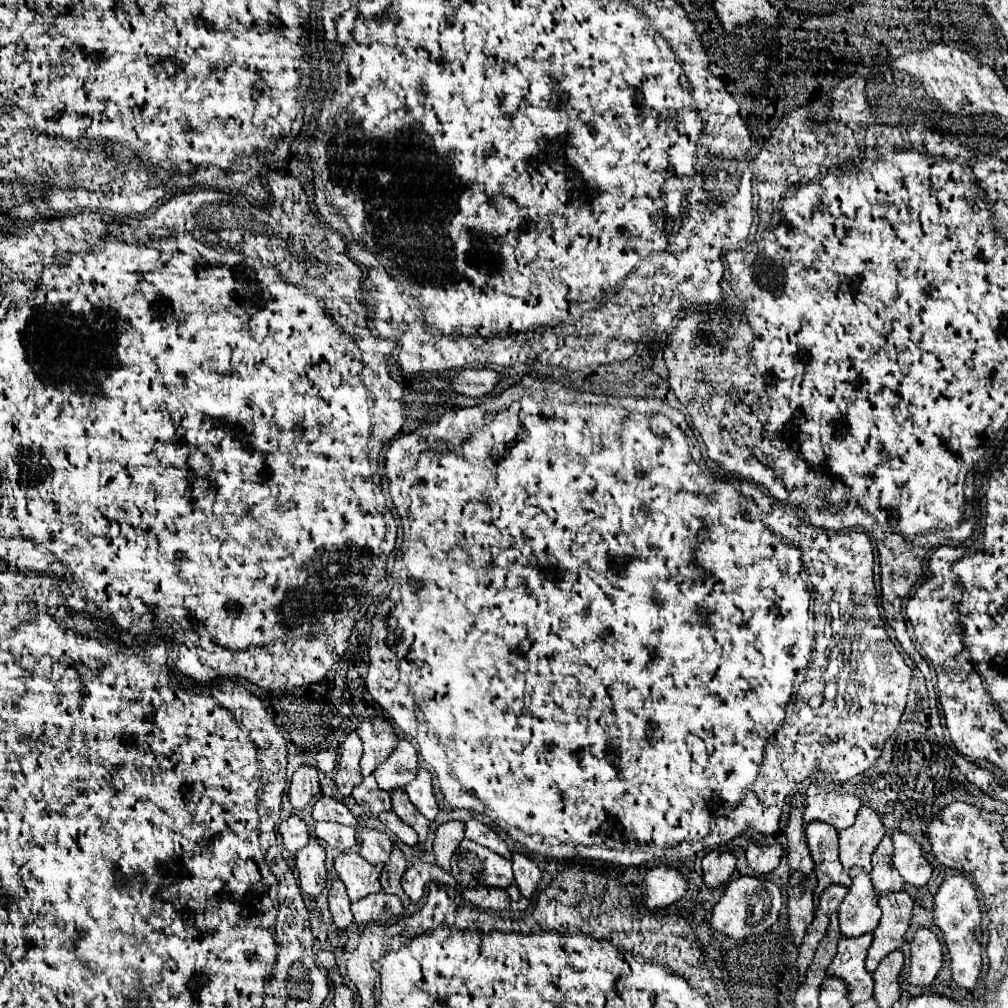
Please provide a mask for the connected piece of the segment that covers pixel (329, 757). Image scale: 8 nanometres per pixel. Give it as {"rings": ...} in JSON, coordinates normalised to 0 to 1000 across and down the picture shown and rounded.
{"rings":[[[339,738],[337,742],[333,744],[327,744],[327,742],[317,742],[313,746],[313,752],[314,757],[314,762],[317,766],[329,766],[334,759],[334,754],[339,747]]]}

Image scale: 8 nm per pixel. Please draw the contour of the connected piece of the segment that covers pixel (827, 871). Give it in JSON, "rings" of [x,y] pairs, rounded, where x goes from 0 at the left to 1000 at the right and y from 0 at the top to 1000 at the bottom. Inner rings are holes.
{"rings":[[[806,815],[800,819],[800,837],[804,843],[804,849],[808,853],[808,865],[812,871],[812,877],[808,881],[808,895],[812,897],[812,891],[817,881],[825,877],[843,879],[841,865],[833,859],[831,847],[829,847],[829,829],[831,825],[825,823],[825,819],[817,815]]]}

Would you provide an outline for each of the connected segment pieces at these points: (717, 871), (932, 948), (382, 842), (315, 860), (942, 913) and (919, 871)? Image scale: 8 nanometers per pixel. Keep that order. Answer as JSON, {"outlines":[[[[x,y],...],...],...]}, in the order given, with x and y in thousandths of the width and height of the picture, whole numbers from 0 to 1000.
{"outlines":[[[[722,843],[702,845],[696,851],[696,873],[702,881],[712,881],[724,873],[730,863],[730,851]]],[[[911,923],[905,931],[903,940],[903,960],[899,974],[905,978],[923,978],[935,960],[935,938],[927,925]]],[[[359,821],[357,825],[357,849],[367,857],[381,857],[389,845],[389,833],[379,823]]],[[[308,835],[294,847],[298,881],[308,889],[317,889],[323,879],[323,847],[315,835]]],[[[954,867],[937,873],[927,889],[925,917],[937,929],[937,937],[942,946],[944,972],[954,980],[966,980],[968,970],[972,966],[972,911],[974,905],[970,901],[970,891],[964,875]]],[[[887,827],[885,837],[885,859],[893,865],[899,877],[915,881],[925,869],[925,859],[919,855],[911,835],[901,831],[901,827]]]]}

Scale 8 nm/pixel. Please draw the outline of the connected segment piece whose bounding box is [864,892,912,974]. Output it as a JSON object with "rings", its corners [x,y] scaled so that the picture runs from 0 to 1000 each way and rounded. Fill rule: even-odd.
{"rings":[[[899,885],[877,887],[871,891],[871,899],[875,903],[875,911],[867,923],[867,933],[861,940],[857,956],[863,966],[869,962],[877,948],[881,948],[885,942],[895,940],[901,913],[905,909],[905,891]]]}

